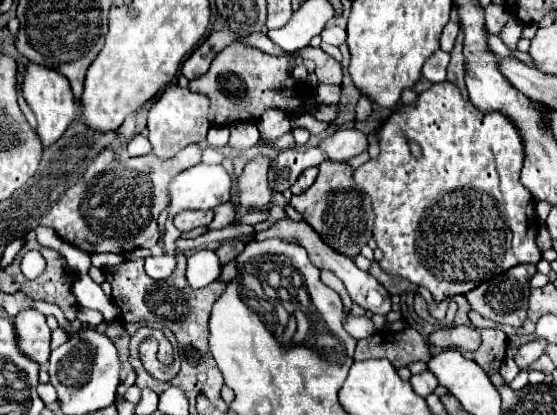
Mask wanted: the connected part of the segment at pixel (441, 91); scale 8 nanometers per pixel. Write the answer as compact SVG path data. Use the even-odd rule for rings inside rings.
M451 82L433 84L417 96L413 106L401 106L385 120L379 130L379 146L379 156L359 166L353 172L353 180L357 190L371 198L375 214L373 238L383 252L379 266L389 276L401 276L423 286L441 302L457 294L467 294L481 282L517 264L537 264L541 260L541 250L535 242L535 202L529 190L519 182L525 146L521 132L515 128L511 118L501 112L485 114L477 110ZM409 142L417 142L421 146L423 154L419 160L411 156Z

